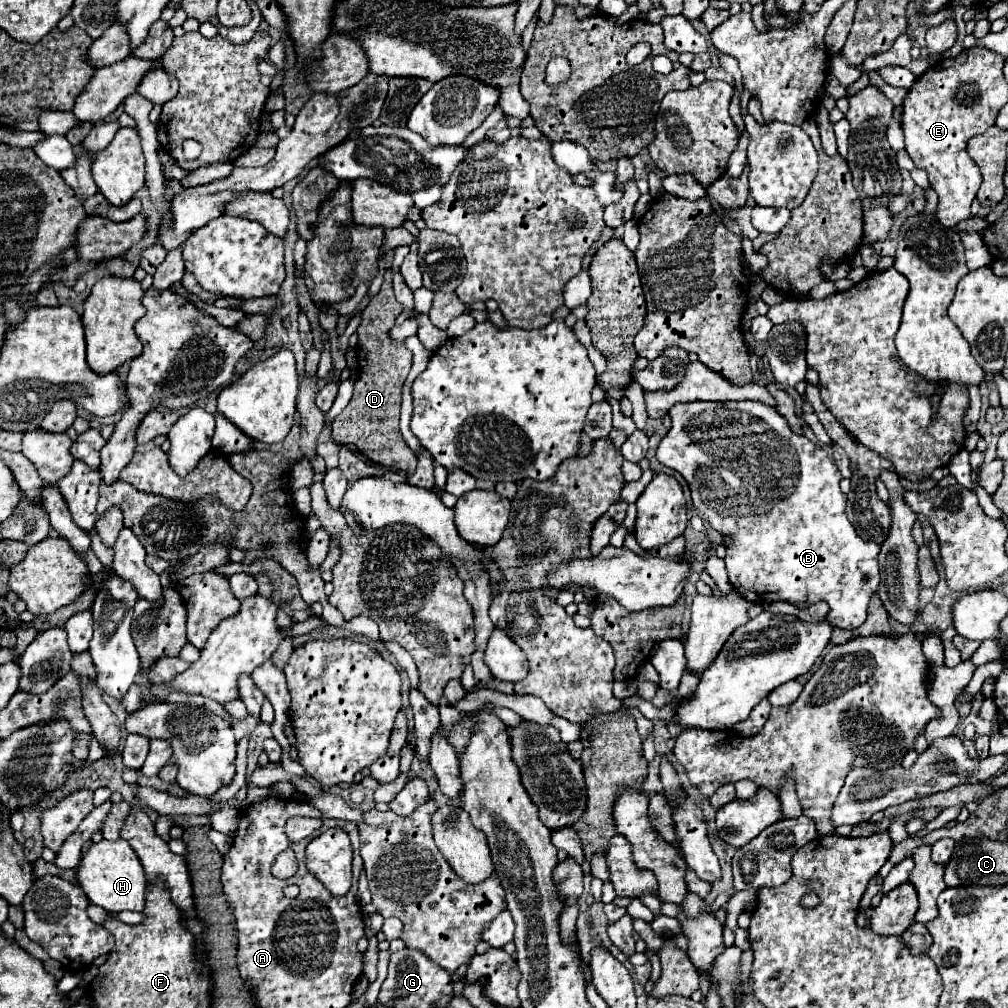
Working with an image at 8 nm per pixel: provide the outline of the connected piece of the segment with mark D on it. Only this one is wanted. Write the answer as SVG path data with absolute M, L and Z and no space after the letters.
M386 271L380 293L370 299L368 307L362 311L360 317L362 321L358 327L358 379L348 407L332 423L332 437L340 445L352 445L352 449L360 451L370 461L382 467L400 469L412 475L418 459L404 443L398 429L402 385L412 365L412 353L404 347L402 341L394 341L390 337L390 329L396 325L396 317L400 313L402 305L394 299L392 291L392 271Z

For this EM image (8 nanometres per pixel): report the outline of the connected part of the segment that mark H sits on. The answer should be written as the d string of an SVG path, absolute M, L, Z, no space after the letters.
M102 839L98 843L92 843L76 869L76 877L78 877L78 885L84 889L84 893L94 905L106 911L112 911L112 913L120 913L120 911L140 911L142 913L144 911L146 873L134 849L126 841Z

